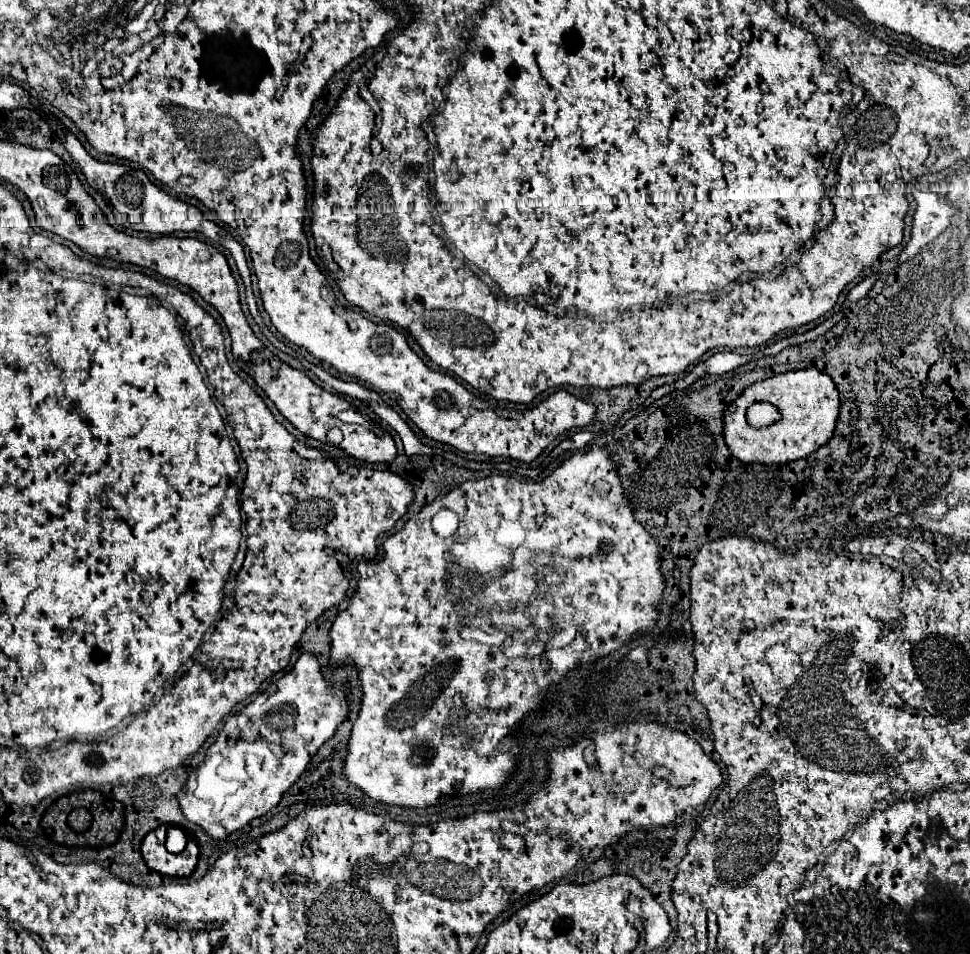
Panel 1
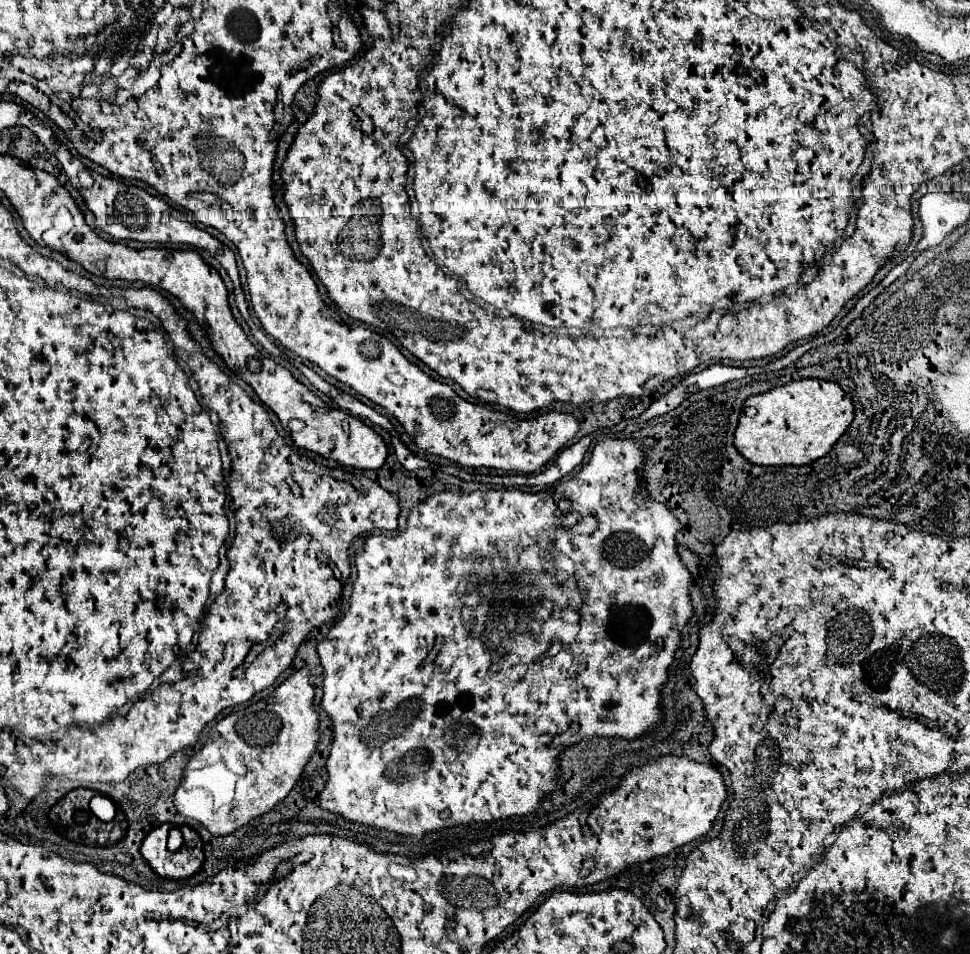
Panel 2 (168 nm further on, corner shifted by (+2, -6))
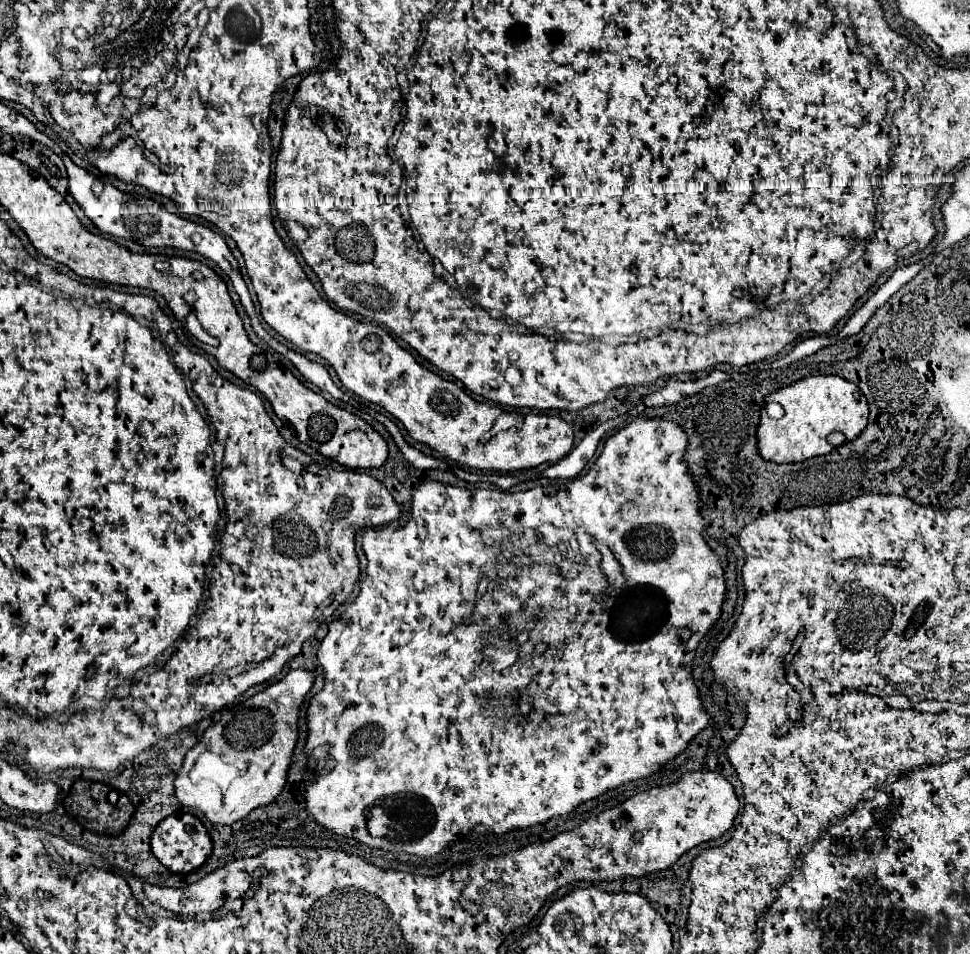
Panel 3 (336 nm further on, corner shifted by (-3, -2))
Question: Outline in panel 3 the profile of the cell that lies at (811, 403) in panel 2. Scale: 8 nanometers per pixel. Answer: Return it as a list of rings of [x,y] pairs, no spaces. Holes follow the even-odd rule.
[[[834,374],[802,378],[770,394],[766,402],[778,402],[784,408],[784,416],[780,420],[762,416],[756,432],[760,456],[770,462],[804,462],[814,456],[824,456],[832,450],[828,434],[842,432],[848,440],[854,440],[868,422],[868,402],[864,394],[856,384]]]

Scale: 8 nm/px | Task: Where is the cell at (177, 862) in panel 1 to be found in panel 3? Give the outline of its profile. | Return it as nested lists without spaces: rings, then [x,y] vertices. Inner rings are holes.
[[[186,812],[172,814],[156,826],[156,830],[152,834],[152,852],[170,872],[188,874],[192,870],[200,868],[206,862],[206,858],[212,854],[212,840],[210,840],[208,830],[196,816],[186,814]]]

